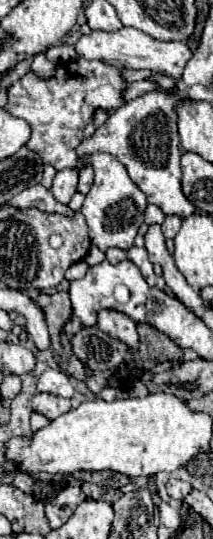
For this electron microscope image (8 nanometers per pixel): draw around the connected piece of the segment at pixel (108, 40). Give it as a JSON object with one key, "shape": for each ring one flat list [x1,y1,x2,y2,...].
{"shape":[[120,28,114,32,96,32,94,30,90,36,82,36,74,44,74,48,76,48,78,56,82,56,86,60,102,60,102,62,106,62,110,66,118,66,118,68,132,68,132,70,148,68,152,72,166,72,174,80,178,80,182,76,182,70,192,54,192,50,186,46,186,42,154,40,136,28]]}

